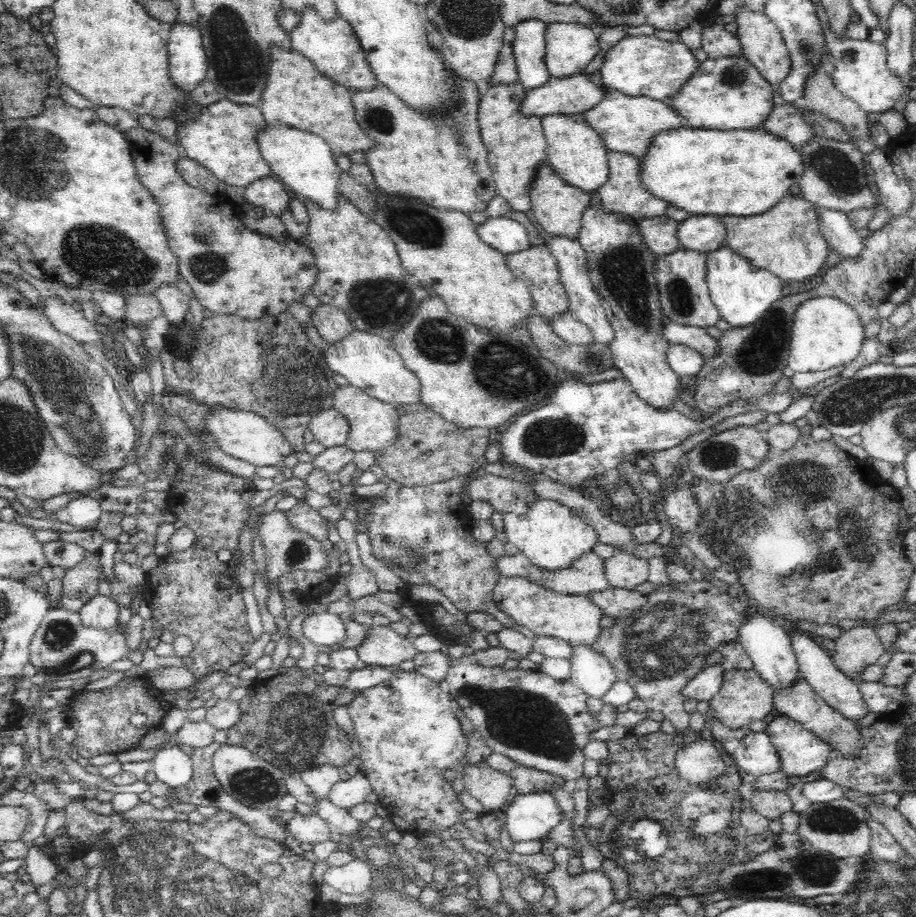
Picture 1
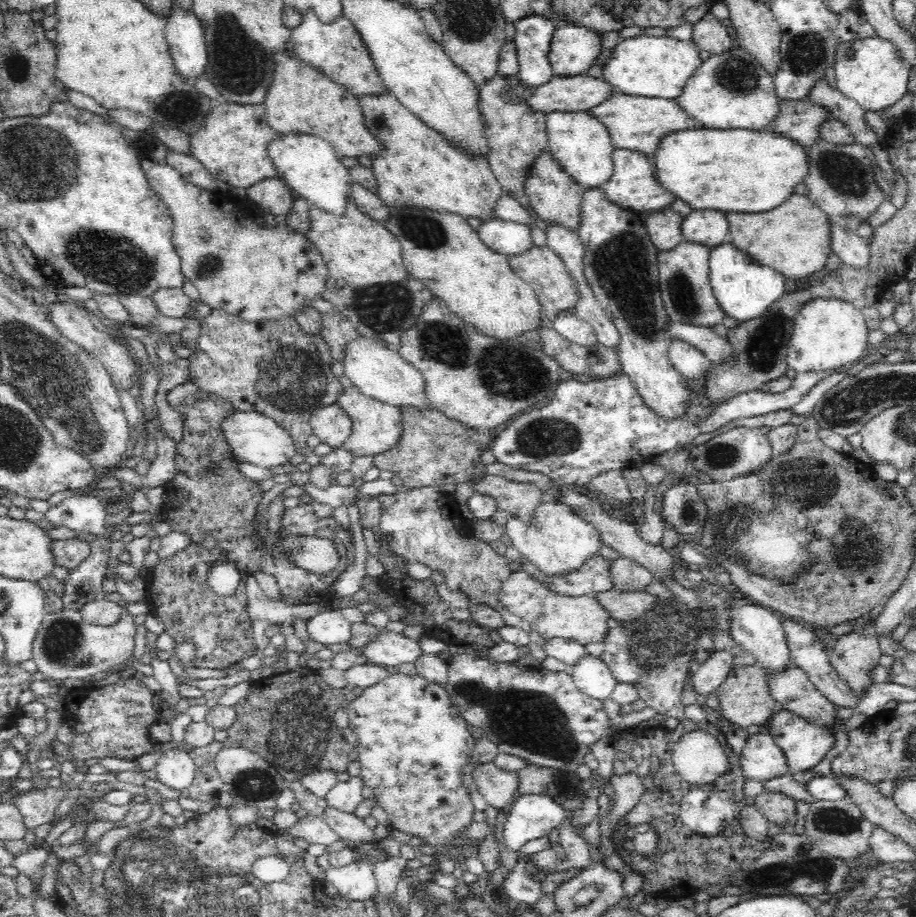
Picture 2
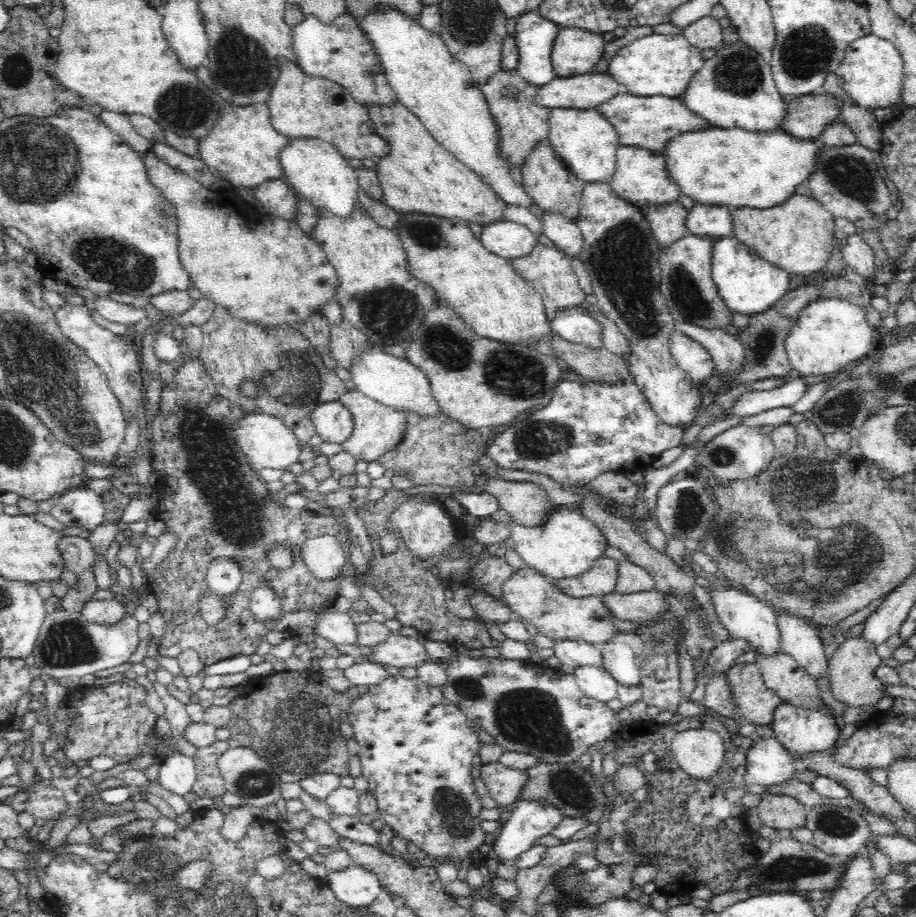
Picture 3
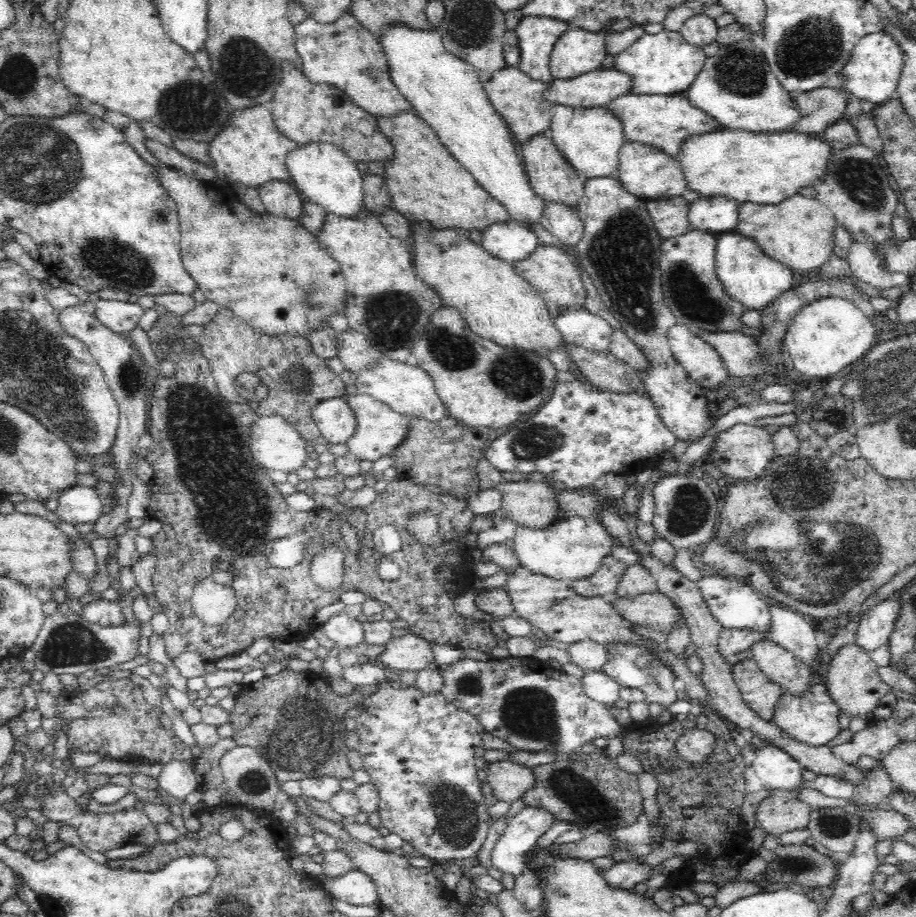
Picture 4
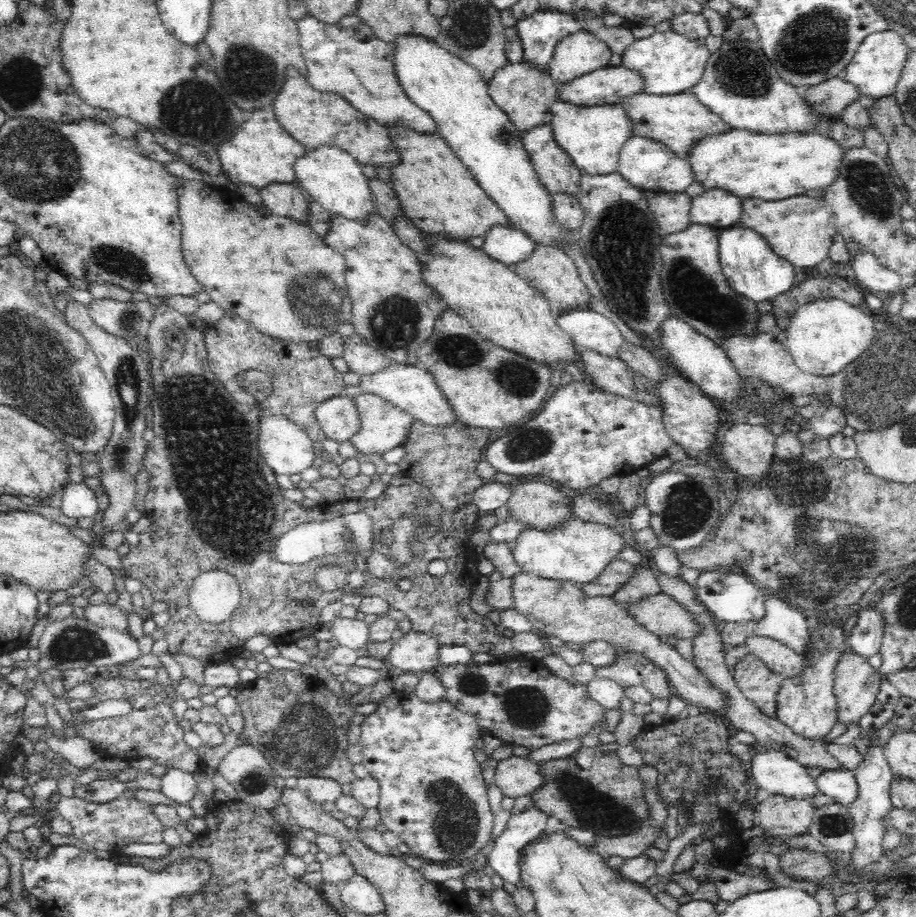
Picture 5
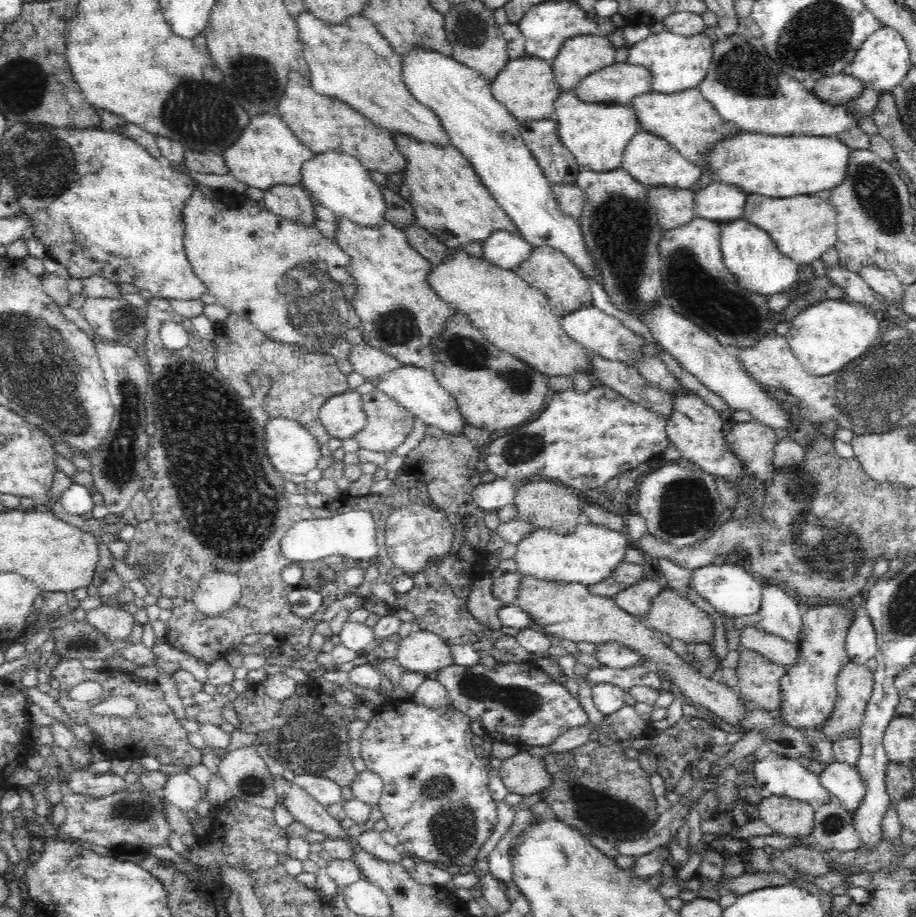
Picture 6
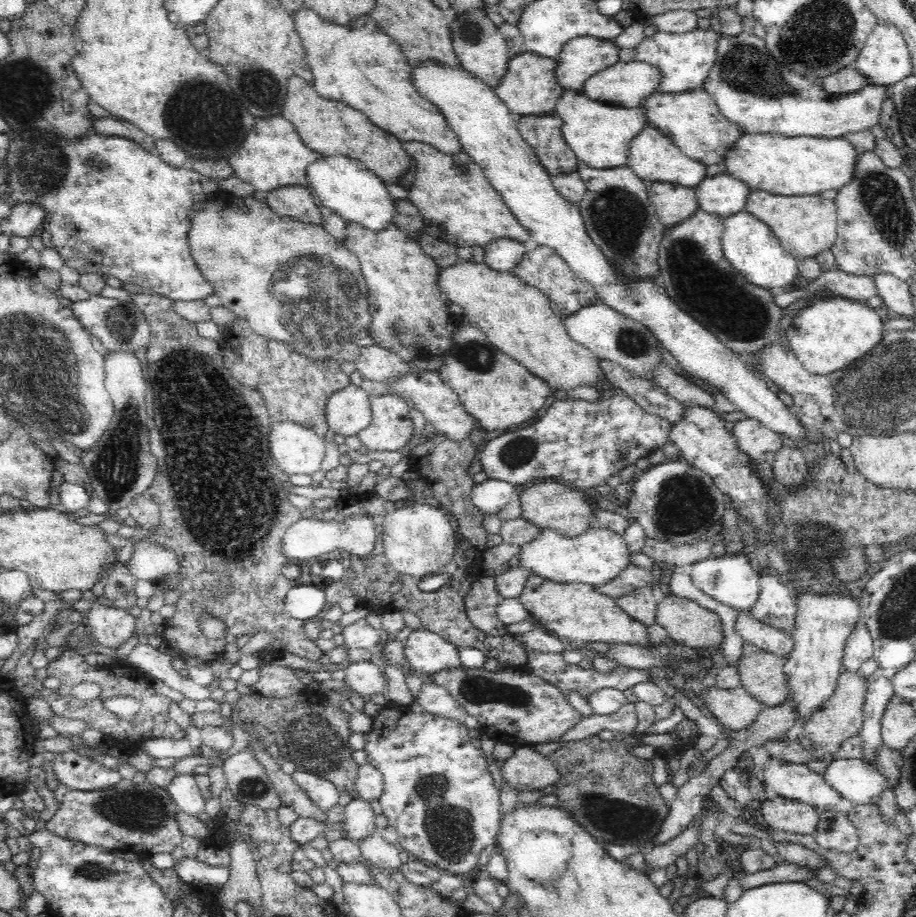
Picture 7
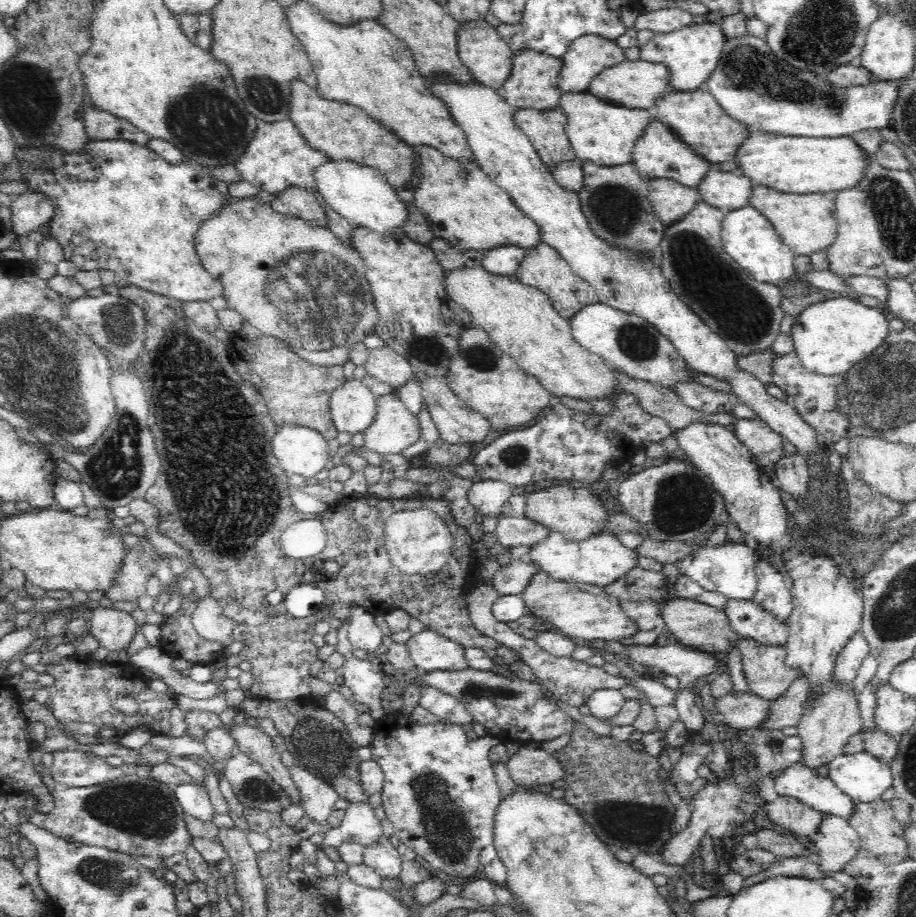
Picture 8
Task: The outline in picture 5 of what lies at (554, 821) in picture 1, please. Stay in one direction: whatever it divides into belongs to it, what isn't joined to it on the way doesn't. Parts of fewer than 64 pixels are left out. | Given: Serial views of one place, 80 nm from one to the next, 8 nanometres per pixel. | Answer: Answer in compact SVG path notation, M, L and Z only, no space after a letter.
M534 806L509 818L502 834L495 839L487 858L487 864L504 881L515 885L520 881L520 851L526 843L547 830L548 817L543 810Z

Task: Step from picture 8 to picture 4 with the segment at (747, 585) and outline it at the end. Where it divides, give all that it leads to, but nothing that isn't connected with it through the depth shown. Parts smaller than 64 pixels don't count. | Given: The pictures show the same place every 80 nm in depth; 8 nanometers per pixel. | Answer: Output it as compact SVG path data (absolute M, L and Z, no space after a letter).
M704 573L703 577L696 581L700 594L706 601L710 612L722 624L723 628L731 630L748 630L751 633L766 633L773 624L769 613L770 603L751 590L750 586L739 579L722 577L716 573Z

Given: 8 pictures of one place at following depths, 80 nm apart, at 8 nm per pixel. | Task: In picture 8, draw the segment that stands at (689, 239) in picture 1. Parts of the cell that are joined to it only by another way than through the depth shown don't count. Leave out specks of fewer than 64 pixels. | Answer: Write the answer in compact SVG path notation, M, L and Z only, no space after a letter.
M710 168L697 187L700 200L710 208L718 208L724 216L748 206L752 189L751 181L746 177L721 172L716 168Z

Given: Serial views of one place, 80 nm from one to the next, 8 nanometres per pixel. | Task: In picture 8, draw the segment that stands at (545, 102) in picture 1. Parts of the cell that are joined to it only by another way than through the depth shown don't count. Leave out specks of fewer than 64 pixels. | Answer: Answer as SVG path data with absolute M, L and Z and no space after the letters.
M625 58L620 64L605 68L598 76L594 76L587 86L587 92L613 105L653 110L654 102L670 91L670 86L667 86L668 78L667 68L662 63L651 63L642 59L632 61Z

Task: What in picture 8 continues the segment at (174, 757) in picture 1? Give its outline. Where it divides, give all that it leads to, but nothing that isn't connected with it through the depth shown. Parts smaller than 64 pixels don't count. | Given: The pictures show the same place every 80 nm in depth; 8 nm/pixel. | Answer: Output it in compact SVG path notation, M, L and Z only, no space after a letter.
M182 782L173 786L173 792L186 815L199 818L204 822L210 822L216 815L214 806L204 788L193 783Z

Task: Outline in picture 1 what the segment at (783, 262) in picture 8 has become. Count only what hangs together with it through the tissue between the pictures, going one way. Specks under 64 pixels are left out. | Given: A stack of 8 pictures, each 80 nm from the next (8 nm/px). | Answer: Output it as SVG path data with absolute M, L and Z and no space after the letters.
M724 244L707 254L706 272L711 300L718 307L720 318L726 320L732 328L755 323L771 304L782 298L783 282L776 275L766 269L755 269L750 266L748 259Z

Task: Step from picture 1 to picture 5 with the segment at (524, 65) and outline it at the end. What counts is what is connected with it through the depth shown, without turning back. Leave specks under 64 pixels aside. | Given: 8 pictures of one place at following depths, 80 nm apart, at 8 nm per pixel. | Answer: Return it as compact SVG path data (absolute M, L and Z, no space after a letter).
M544 10L536 11L533 15L517 21L515 27L522 41L523 62L542 70L547 69L558 41L572 32L584 31L585 23L576 19L574 15L568 15L567 12Z

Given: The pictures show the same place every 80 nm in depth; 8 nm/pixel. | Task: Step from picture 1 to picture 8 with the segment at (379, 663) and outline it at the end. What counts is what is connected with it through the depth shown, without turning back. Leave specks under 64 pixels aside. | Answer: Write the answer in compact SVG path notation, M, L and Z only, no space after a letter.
M432 629L414 634L405 645L416 672L459 671L469 668L465 650L460 644Z

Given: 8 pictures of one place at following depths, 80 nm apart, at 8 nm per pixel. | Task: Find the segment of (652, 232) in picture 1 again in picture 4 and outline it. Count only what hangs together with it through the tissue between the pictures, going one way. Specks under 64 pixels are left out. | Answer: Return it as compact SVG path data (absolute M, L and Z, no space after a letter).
M682 196L670 200L649 200L647 210L662 240L672 239L690 232L688 221L690 204Z

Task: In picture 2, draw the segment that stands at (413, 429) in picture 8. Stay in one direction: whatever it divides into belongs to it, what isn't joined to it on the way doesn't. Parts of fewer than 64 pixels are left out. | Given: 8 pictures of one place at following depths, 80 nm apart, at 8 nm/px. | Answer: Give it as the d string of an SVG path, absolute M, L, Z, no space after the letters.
M352 386L343 388L338 394L335 403L351 418L353 428L350 437L342 448L353 453L353 456L376 456L390 450L398 444L398 440L403 432L402 415L399 407L390 404L384 404L379 400L374 400L368 396L364 396L358 388Z

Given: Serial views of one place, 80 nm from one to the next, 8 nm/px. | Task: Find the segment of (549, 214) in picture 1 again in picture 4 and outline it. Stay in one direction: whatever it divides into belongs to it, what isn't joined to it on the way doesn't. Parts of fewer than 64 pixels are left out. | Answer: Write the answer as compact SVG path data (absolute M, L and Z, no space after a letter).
M548 132L534 135L529 143L521 148L520 154L532 192L542 199L544 204L559 204L562 207L571 208L571 211L576 211L584 193L585 182L579 173L567 163L562 152L555 148Z

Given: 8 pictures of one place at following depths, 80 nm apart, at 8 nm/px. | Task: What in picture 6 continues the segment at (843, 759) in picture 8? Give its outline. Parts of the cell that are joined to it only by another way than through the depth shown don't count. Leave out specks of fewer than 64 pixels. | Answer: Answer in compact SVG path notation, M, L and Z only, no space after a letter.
M832 762L819 775L823 790L826 790L835 801L844 804L846 810L854 811L860 806L860 800L866 796L863 779L855 766L844 762Z

